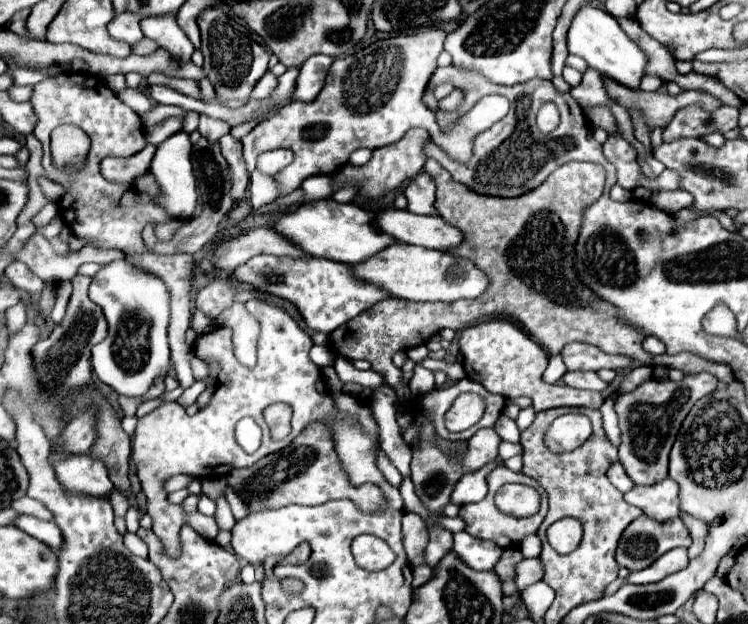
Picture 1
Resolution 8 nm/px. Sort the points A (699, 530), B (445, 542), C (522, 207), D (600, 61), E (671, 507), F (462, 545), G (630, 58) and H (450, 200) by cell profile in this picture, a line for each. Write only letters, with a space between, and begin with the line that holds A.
A
B
C H
D G
E
F

